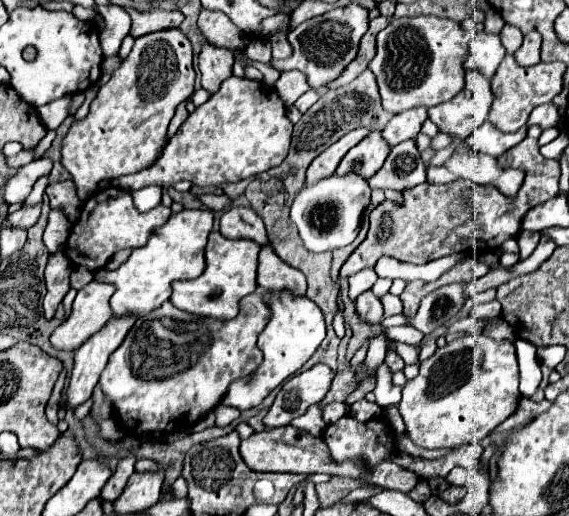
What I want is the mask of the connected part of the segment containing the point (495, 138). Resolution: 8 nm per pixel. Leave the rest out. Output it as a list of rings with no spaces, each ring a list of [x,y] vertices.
[[[485,121],[477,131],[473,131],[473,135],[469,135],[465,139],[465,143],[481,153],[487,153],[487,155],[493,155],[493,157],[499,157],[503,155],[507,149],[515,147],[525,135],[527,135],[528,128],[523,125],[515,133],[501,133],[497,127],[493,127],[489,121]]]

